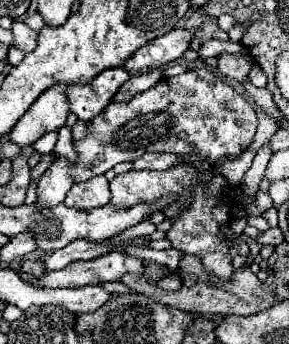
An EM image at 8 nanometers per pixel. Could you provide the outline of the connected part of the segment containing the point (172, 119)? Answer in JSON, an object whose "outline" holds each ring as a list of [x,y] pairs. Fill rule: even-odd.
{"outline":[[[207,67],[203,69],[189,69],[177,77],[169,77],[159,81],[155,87],[133,95],[127,103],[109,103],[101,115],[87,121],[87,135],[81,141],[73,141],[77,151],[77,161],[69,169],[69,177],[73,183],[89,181],[105,171],[113,169],[117,163],[135,161],[143,153],[175,153],[175,155],[191,155],[197,153],[199,157],[207,159],[221,159],[221,157],[239,157],[247,147],[253,143],[257,131],[257,115],[251,103],[245,101],[241,93],[237,93],[229,83],[217,77]]]}

